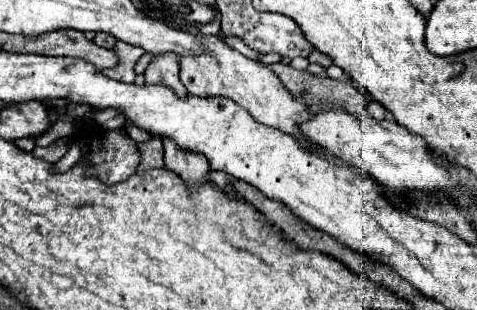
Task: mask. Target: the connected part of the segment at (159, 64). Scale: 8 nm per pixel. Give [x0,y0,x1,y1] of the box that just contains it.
[145,53,187,99]

